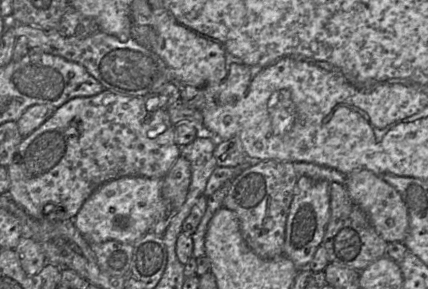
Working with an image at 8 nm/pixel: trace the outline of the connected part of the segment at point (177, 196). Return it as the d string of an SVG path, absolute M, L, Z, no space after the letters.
M180 155L169 172L163 177L159 213L149 232L163 236L171 220L185 202L190 183L190 163Z

